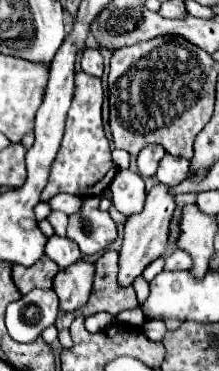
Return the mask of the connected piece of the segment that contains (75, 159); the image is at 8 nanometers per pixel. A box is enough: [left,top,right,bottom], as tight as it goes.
[41,71,117,201]

